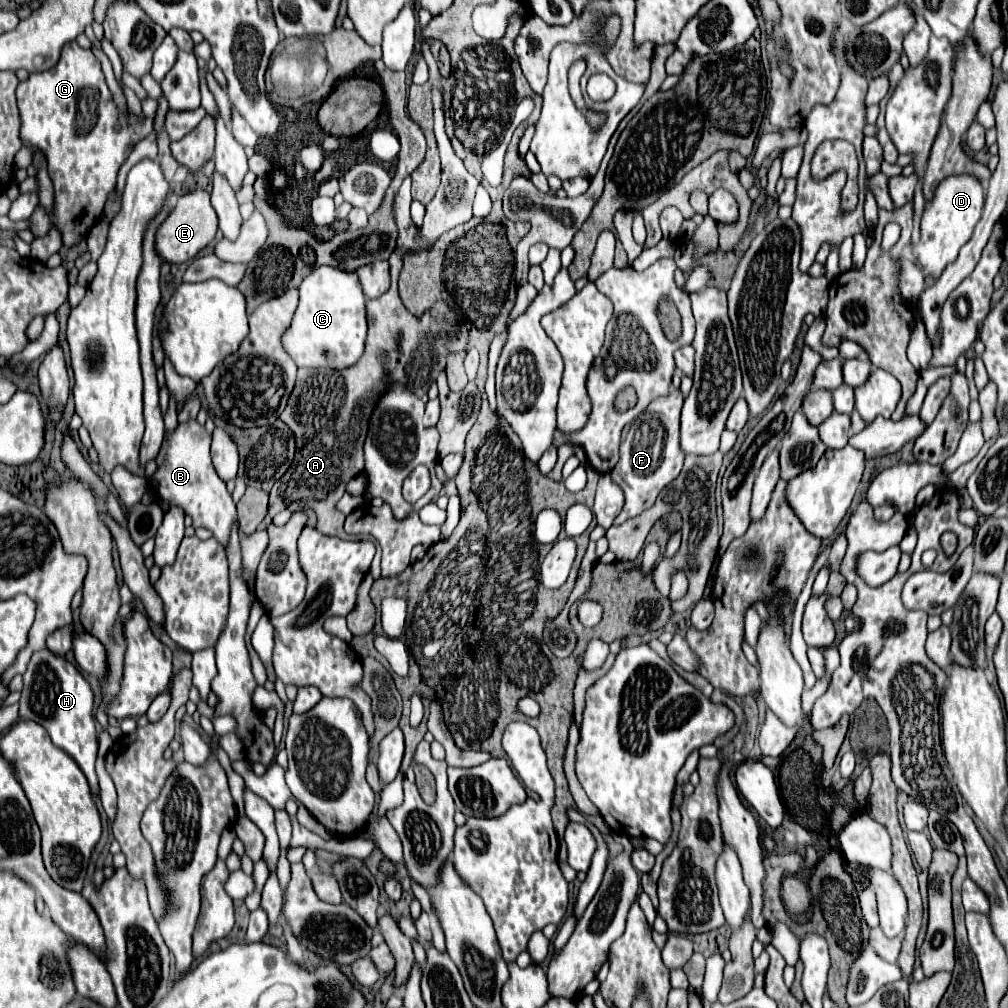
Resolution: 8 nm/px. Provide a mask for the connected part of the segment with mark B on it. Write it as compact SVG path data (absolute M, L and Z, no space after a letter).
M188 421L176 427L172 435L166 435L160 455L156 457L156 473L150 479L152 491L168 501L170 505L178 505L186 515L192 517L192 527L204 527L212 531L214 539L226 547L230 539L232 527L238 523L236 505L226 489L226 483L216 475L210 461L210 437L202 425L196 421Z

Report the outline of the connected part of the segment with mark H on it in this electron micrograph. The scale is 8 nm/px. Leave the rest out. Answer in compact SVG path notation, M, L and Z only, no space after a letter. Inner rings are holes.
M48 649L36 651L24 673L24 689L20 697L20 717L40 723L52 743L66 751L78 767L84 771L94 796L99 791L98 777L94 771L94 761L98 753L98 733L94 723L94 693L78 669L66 659L54 657Z

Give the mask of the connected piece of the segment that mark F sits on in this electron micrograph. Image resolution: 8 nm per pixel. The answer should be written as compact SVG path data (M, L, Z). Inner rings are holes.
M672 389L666 397L654 399L628 427L626 439L620 443L620 461L610 471L612 479L622 487L626 495L626 505L622 513L614 519L614 525L622 525L624 521L640 515L656 501L658 493L678 477L684 461L684 453L680 451L680 409L684 397L680 389Z

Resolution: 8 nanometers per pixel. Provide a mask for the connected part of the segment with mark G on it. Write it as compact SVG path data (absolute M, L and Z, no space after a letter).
M70 41L60 51L60 61L42 73L30 73L26 81L22 81L16 89L16 103L20 113L20 139L22 143L30 143L40 149L48 161L48 173L54 183L54 209L46 213L42 205L34 209L30 215L30 231L34 237L44 237L52 227L56 227L62 235L64 247L74 247L82 239L88 237L88 231L100 219L104 203L108 195L116 187L116 175L122 163L132 153L134 145L152 133L150 117L134 117L130 111L120 111L112 99L112 93L106 85L104 73L100 69L100 61L94 57L90 49L82 49L76 41Z

